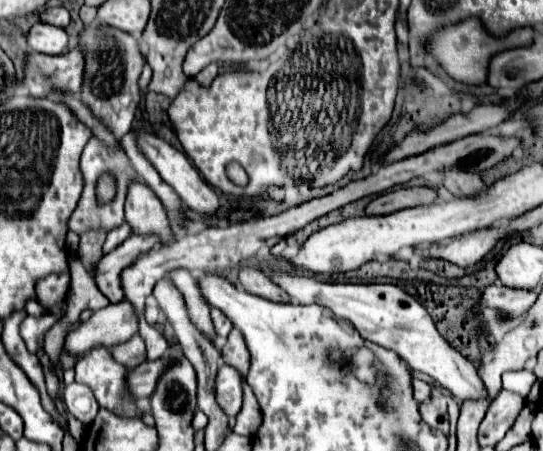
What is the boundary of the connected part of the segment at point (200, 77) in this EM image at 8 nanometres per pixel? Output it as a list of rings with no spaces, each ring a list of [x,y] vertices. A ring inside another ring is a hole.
[[[213,62],[213,64],[209,64],[207,68],[203,68],[203,70],[195,76],[195,80],[197,80],[197,82],[201,82],[203,86],[209,86],[209,84],[213,82],[213,78],[217,76],[217,72],[219,72],[219,66]]]

